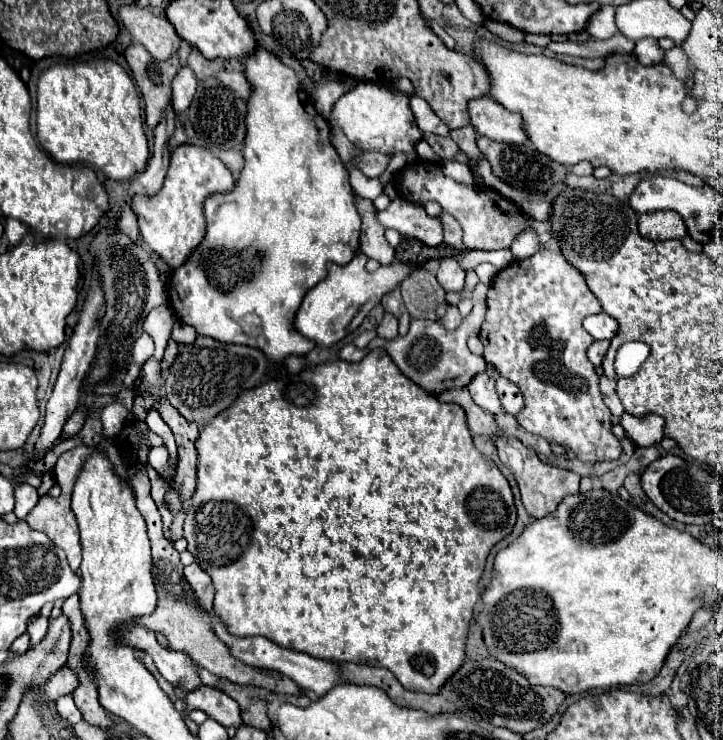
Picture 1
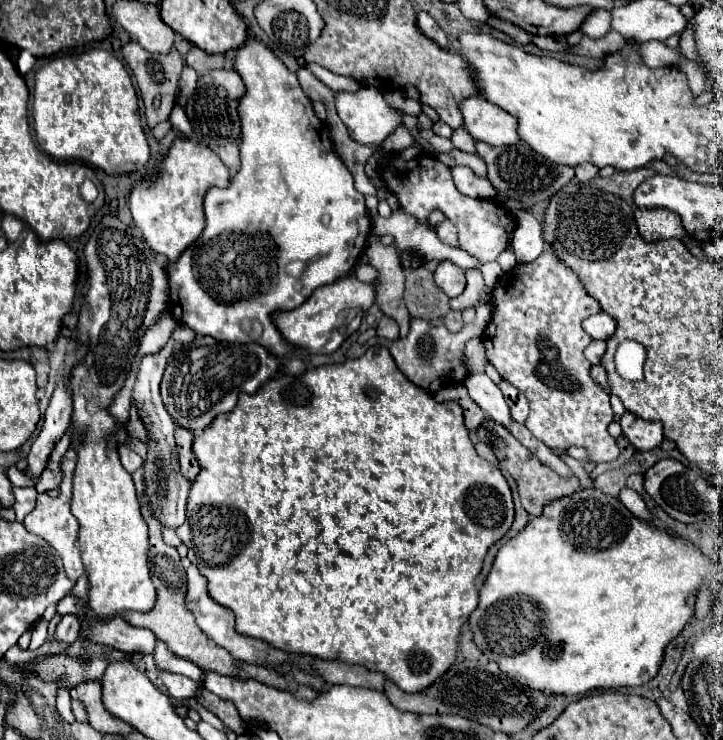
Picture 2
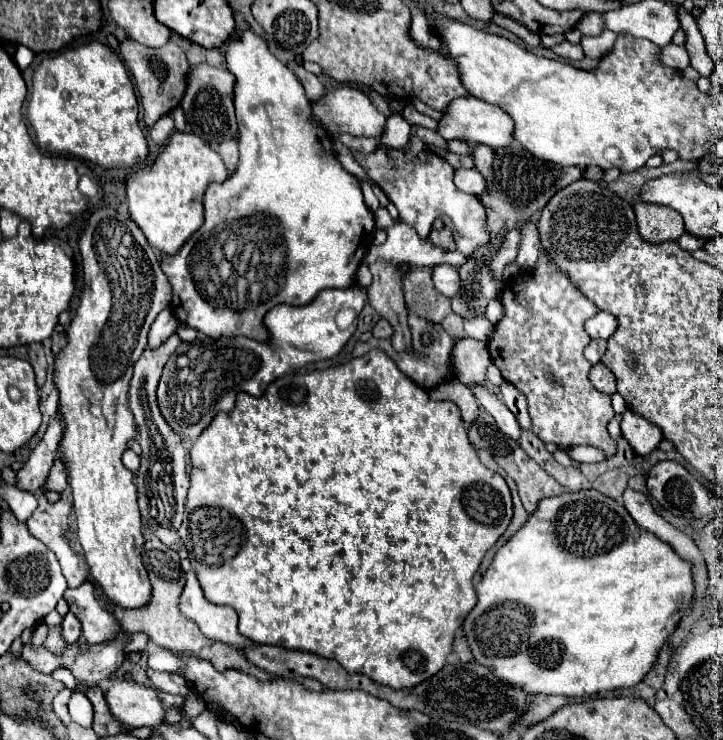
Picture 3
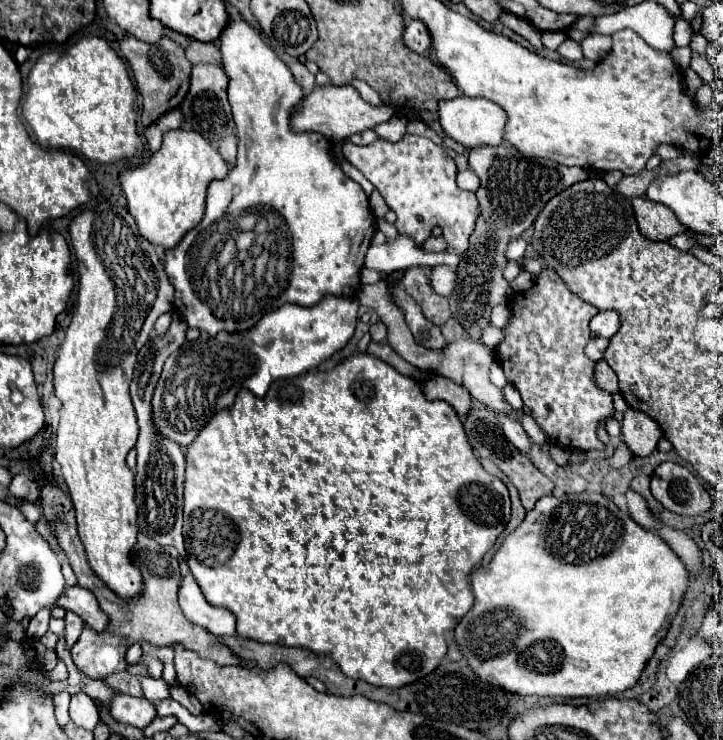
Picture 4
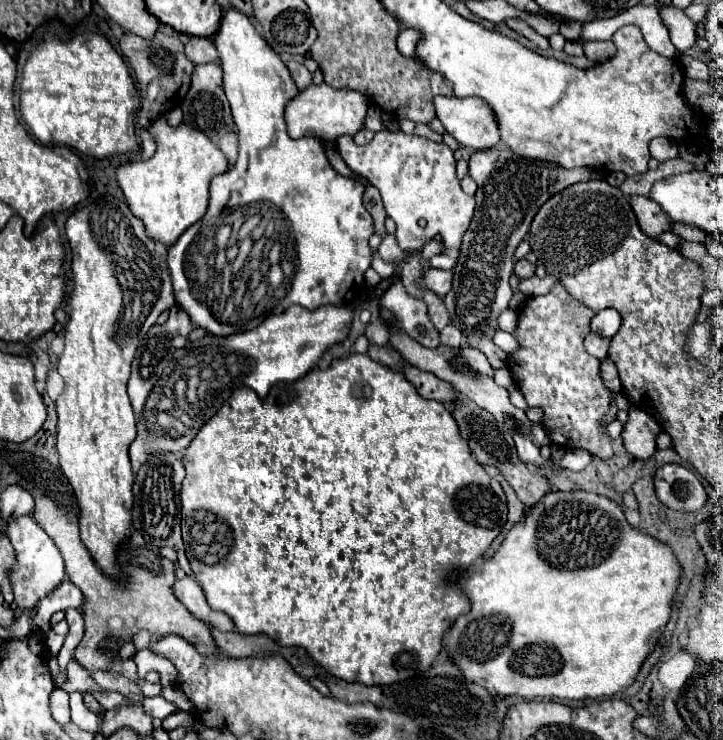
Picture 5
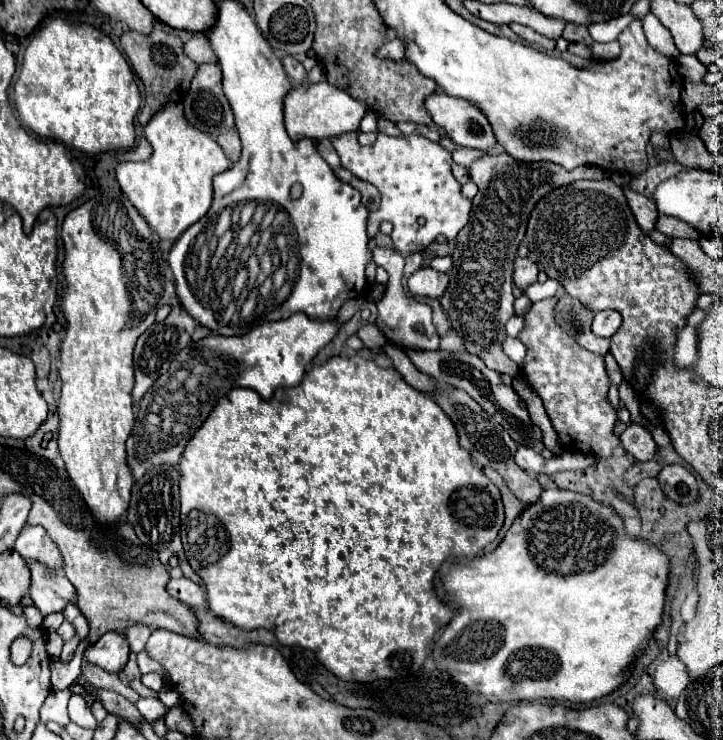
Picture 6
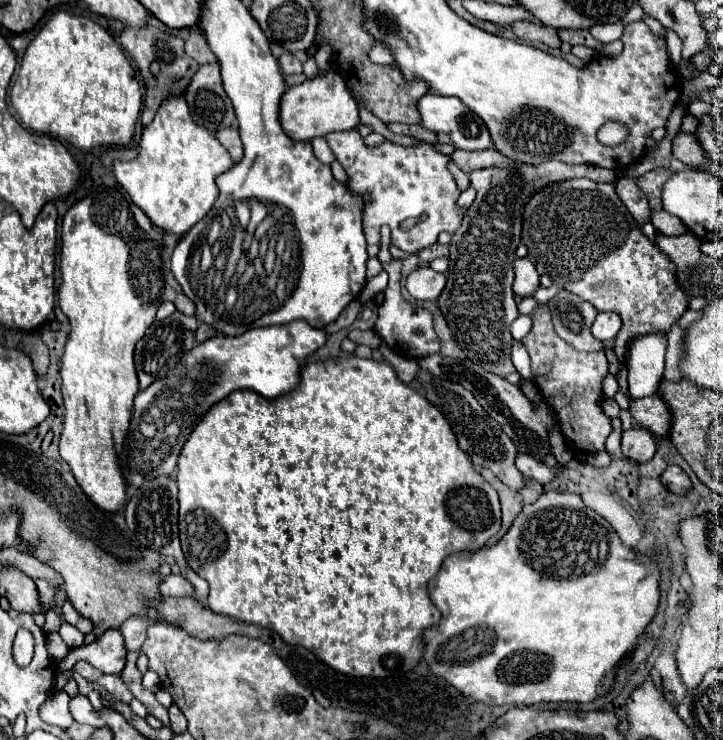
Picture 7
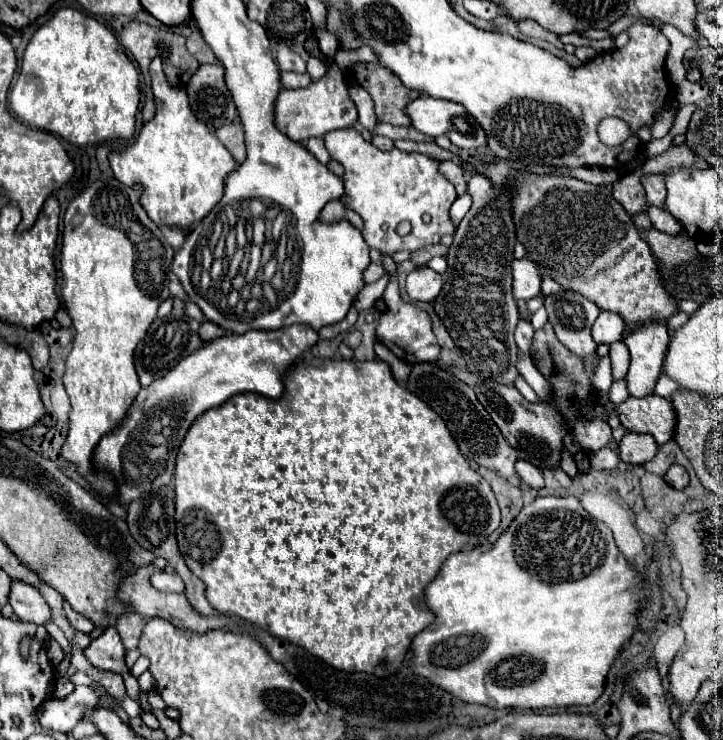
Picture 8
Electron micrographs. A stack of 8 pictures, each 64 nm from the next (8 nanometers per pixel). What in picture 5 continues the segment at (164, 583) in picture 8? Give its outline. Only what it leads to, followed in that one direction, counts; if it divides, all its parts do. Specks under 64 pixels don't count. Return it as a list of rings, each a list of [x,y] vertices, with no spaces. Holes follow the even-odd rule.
[[[186,576],[182,580],[176,580],[176,584],[172,586],[172,592],[202,622],[212,624],[212,626],[216,626],[218,630],[224,630],[224,632],[234,630],[232,620],[228,616],[224,616],[224,612],[216,612],[208,606],[204,590],[198,586],[198,582],[194,578]]]

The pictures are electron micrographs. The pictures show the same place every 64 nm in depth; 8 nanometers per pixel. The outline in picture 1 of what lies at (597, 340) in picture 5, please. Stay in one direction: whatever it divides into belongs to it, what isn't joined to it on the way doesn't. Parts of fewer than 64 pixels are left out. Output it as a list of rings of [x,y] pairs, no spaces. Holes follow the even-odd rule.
[[[600,340],[600,342],[592,342],[592,346],[588,348],[588,358],[590,358],[590,362],[594,366],[602,364],[602,358],[604,358],[604,354],[608,350],[608,344],[610,344],[608,340]]]

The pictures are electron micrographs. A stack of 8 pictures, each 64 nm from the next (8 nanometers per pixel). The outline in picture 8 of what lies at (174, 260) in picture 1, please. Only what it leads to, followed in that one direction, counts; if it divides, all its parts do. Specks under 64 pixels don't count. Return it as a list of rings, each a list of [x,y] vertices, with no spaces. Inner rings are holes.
[[[158,56],[150,64],[150,78],[156,102],[154,118],[142,126],[132,146],[110,152],[108,160],[114,176],[122,184],[144,186],[144,210],[158,226],[190,228],[218,204],[224,194],[224,180],[238,164],[208,126],[196,120],[186,90],[172,88],[168,80],[164,80],[164,68]]]

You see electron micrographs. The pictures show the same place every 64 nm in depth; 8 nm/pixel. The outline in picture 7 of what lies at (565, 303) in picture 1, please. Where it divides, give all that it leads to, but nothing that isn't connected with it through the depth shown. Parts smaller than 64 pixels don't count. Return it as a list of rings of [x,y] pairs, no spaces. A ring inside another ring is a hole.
[[[540,304],[532,314],[532,330],[524,338],[524,346],[532,360],[532,372],[536,374],[538,388],[548,402],[548,406],[556,412],[560,422],[560,430],[568,444],[582,452],[598,452],[604,450],[606,438],[612,432],[610,418],[602,412],[602,378],[608,372],[608,362],[604,352],[576,352],[570,344],[566,344],[552,328],[550,312],[546,304]]]

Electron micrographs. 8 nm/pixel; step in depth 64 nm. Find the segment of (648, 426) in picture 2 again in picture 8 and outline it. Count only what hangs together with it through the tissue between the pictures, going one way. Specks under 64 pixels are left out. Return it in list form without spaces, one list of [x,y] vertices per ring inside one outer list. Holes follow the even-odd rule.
[[[626,432],[624,438],[618,444],[618,452],[620,452],[622,462],[626,462],[630,466],[642,466],[642,464],[650,462],[656,456],[658,444],[648,434]]]

